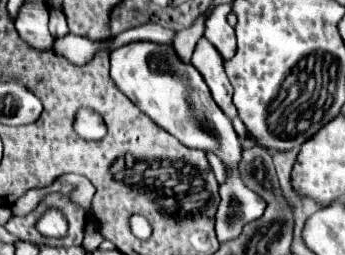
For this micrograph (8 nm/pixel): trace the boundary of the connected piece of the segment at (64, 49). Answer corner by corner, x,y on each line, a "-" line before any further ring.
71,32
55,40
55,50
75,64
83,64
83,62
91,60
93,52
99,50
99,48
101,48
101,44
91,42
83,36
77,36
77,34
71,34

